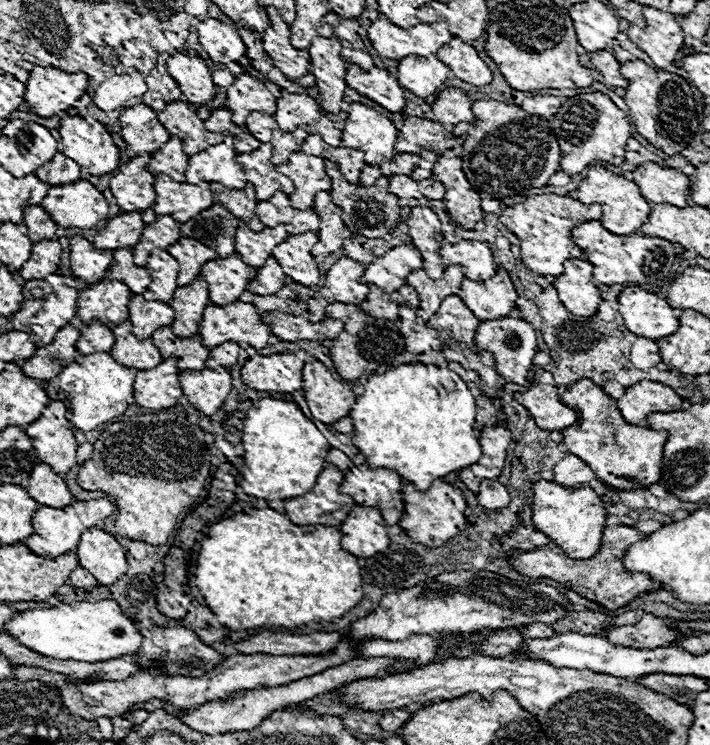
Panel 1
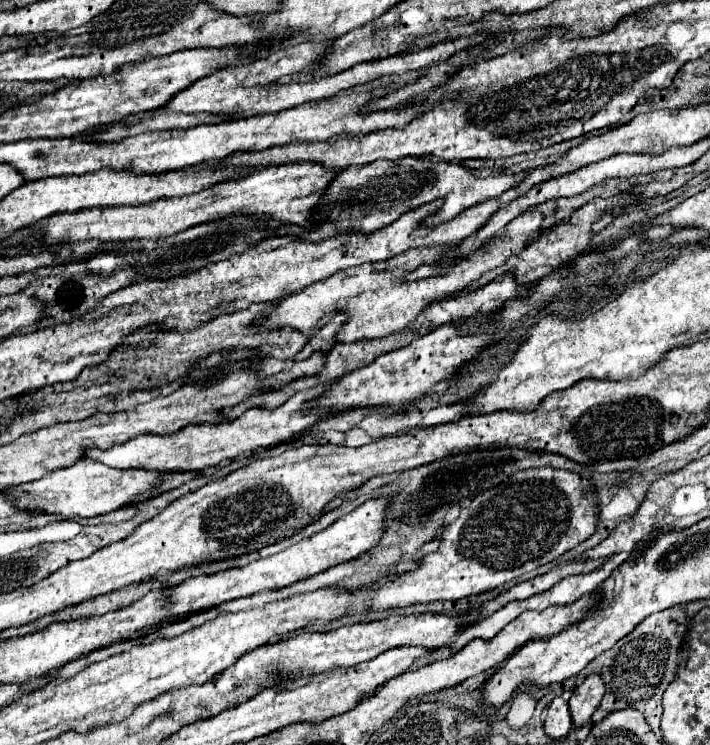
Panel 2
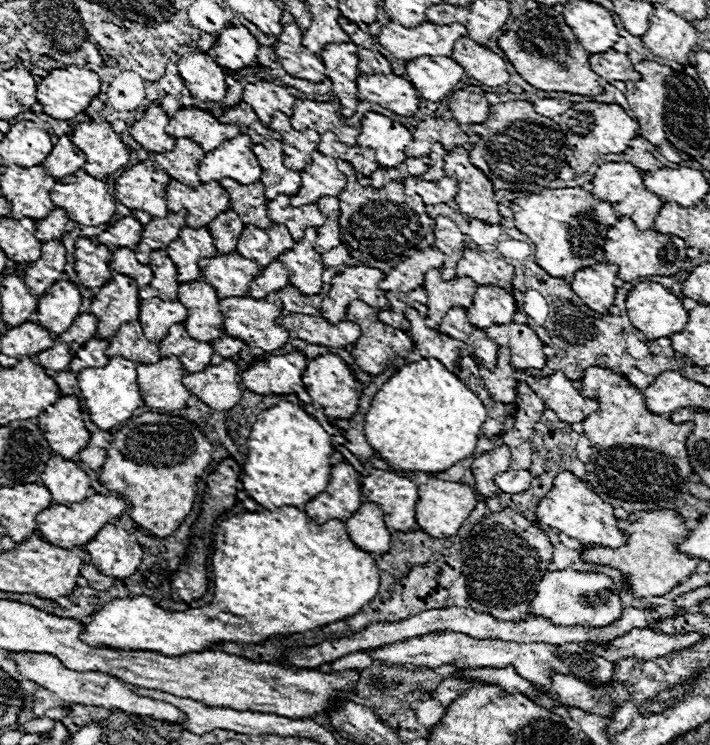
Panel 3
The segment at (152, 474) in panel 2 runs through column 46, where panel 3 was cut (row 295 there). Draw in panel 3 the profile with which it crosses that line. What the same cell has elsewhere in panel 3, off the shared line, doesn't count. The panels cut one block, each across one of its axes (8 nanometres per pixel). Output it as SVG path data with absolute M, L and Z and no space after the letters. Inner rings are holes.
M478 286L472 306L468 310L468 322L476 328L488 328L492 324L510 324L516 308L514 296L498 286Z

